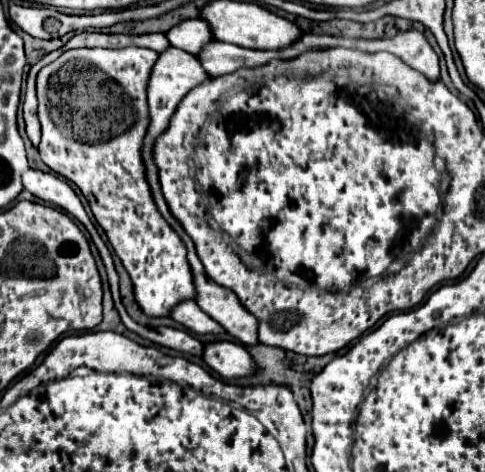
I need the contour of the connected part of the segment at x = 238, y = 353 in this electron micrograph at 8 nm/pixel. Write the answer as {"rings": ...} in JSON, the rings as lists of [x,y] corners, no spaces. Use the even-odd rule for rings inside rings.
{"rings":[[[216,341],[204,345],[202,359],[208,367],[218,371],[226,379],[244,377],[256,373],[256,365],[250,359],[248,351],[232,341]]]}

